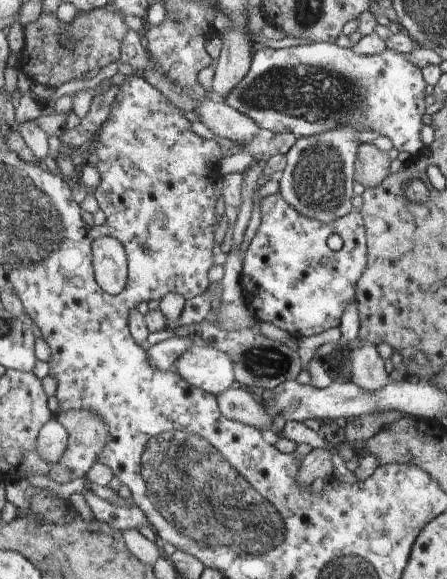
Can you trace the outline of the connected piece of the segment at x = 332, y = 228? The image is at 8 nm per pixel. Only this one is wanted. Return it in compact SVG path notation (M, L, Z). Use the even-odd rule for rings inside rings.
M276 192L261 200L261 224L244 256L241 275L244 304L247 304L258 320L271 322L286 330L293 338L315 336L329 328L340 327L346 310L357 300L357 286L366 273L368 254L369 242L361 210L353 209L338 221L324 223L301 214L280 192ZM345 232L351 232L353 236L351 246L345 242L345 246L338 251L331 250L331 246L327 244L329 236L341 234L345 238Z

